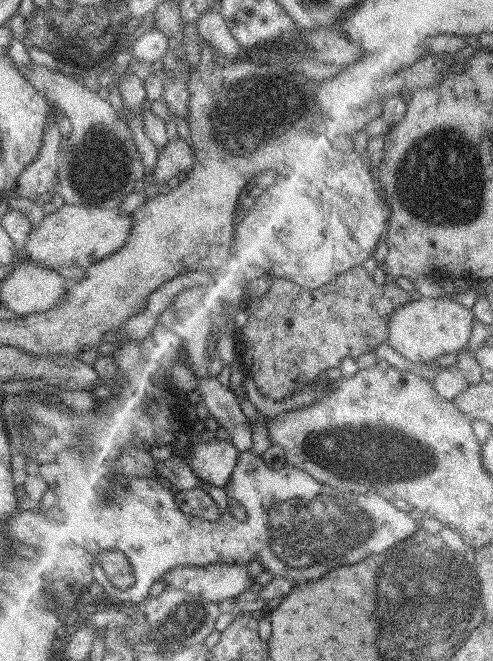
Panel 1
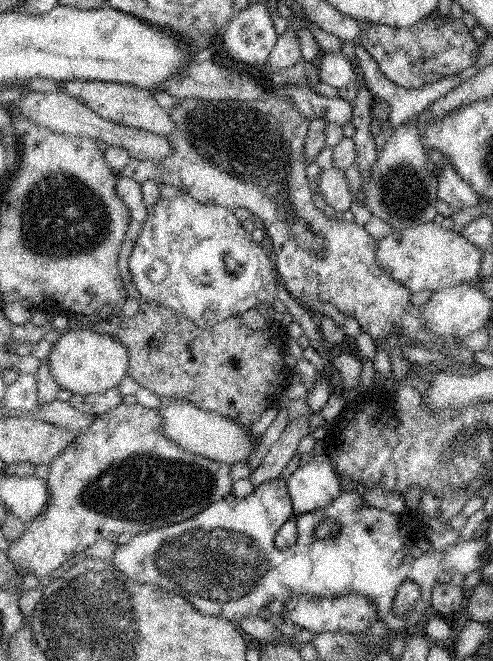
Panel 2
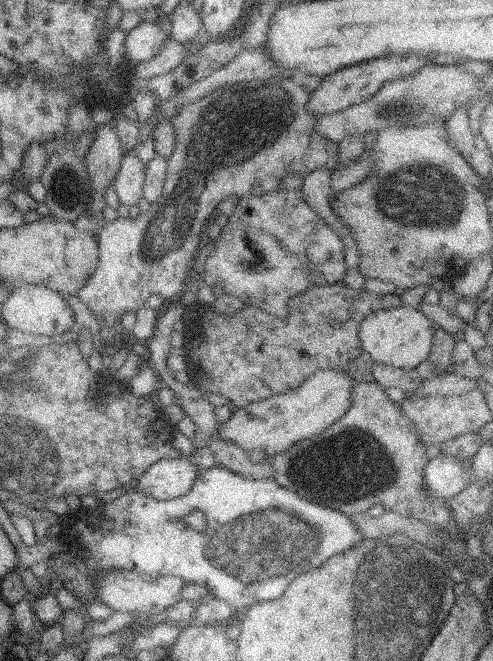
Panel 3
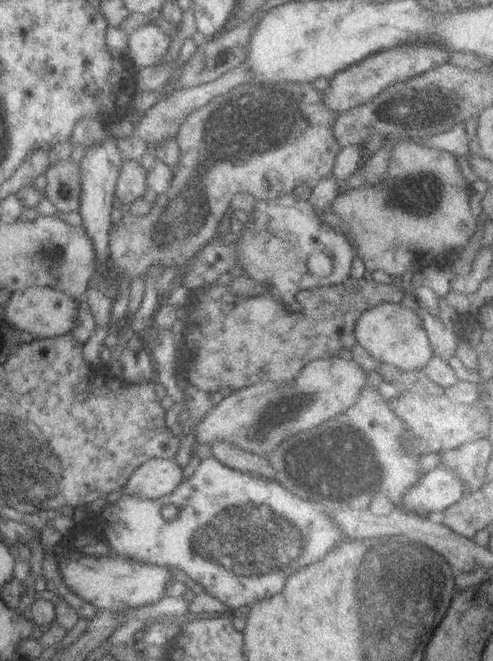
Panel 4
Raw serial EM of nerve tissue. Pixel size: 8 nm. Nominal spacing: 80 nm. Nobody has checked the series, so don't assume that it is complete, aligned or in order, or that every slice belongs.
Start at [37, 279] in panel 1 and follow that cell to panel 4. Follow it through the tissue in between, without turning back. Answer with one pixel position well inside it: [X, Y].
[44, 313]

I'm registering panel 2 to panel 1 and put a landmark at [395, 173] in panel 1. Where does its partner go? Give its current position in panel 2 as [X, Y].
[113, 212]

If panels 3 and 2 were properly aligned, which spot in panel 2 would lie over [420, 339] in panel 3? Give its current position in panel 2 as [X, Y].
[67, 364]

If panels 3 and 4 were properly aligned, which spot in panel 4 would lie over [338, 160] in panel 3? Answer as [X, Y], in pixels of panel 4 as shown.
[342, 161]

